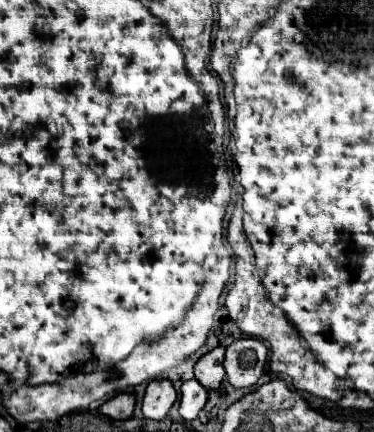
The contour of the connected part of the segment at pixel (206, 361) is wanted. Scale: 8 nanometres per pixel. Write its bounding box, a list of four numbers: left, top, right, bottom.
[194,346,224,390]

